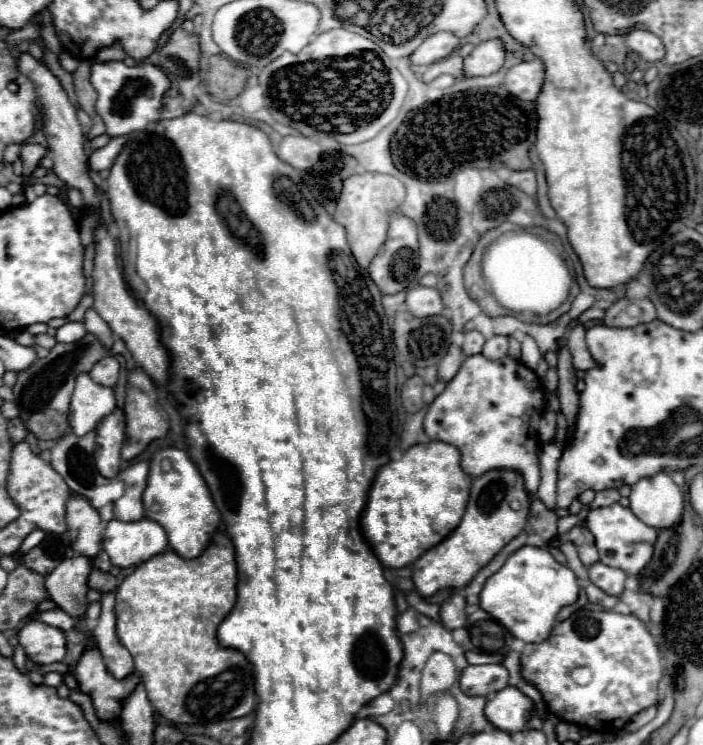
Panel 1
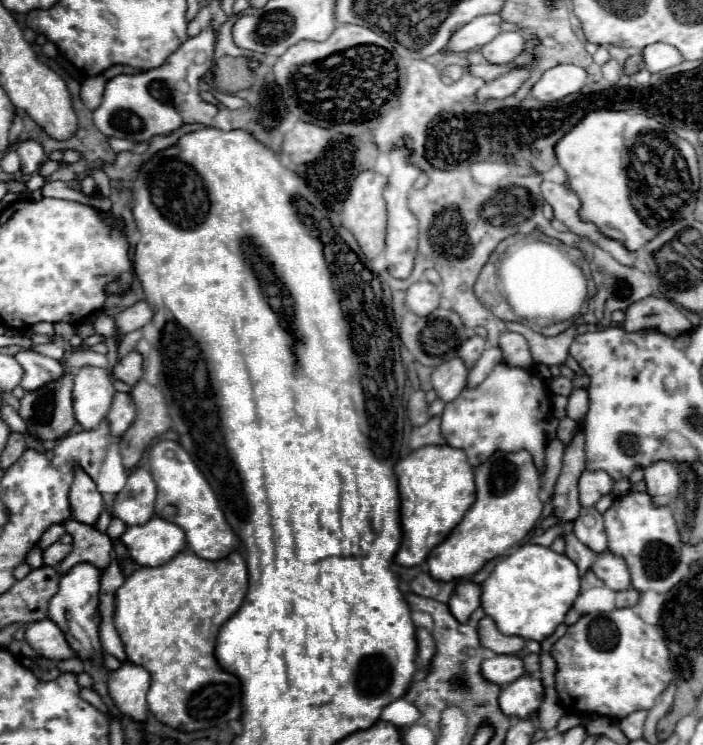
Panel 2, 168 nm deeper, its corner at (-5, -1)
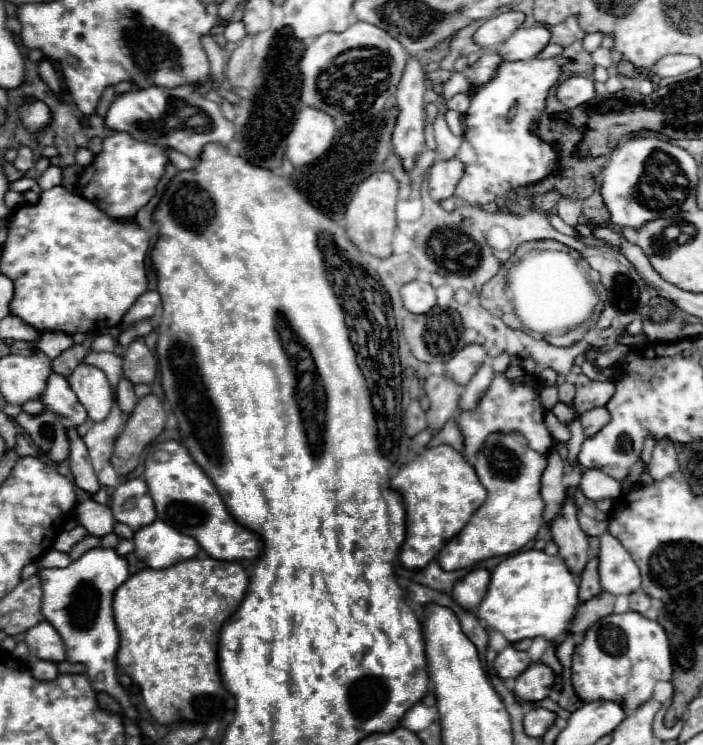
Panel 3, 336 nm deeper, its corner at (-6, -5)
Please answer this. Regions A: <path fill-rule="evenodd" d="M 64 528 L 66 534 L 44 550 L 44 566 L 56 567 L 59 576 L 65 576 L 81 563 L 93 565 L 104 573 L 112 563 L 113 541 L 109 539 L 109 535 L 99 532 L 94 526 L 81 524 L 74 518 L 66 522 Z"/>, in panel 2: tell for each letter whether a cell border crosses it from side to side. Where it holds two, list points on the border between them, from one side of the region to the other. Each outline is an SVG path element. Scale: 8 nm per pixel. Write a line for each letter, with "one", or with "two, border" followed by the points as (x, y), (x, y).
A: two, border (66, 533), (71, 537), (71, 551), (56, 567)

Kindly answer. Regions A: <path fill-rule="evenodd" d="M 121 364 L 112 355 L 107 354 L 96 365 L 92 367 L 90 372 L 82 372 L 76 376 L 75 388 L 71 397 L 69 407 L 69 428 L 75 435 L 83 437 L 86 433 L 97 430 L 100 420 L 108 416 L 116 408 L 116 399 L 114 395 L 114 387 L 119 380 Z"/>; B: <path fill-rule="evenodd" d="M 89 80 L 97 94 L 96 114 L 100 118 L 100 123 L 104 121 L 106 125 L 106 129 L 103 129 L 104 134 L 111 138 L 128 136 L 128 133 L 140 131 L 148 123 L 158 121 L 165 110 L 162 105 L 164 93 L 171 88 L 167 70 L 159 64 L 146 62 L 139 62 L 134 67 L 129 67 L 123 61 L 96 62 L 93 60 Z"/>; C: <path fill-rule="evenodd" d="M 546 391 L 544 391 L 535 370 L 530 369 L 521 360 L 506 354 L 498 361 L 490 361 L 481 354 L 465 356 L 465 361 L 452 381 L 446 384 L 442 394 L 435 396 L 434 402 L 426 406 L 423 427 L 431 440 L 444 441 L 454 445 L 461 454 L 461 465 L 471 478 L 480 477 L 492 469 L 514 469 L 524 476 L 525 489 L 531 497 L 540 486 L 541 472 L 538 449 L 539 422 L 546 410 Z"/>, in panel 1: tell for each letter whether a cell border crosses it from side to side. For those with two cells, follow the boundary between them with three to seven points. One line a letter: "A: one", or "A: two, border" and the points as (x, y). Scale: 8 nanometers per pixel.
A: two, border (89, 372), (89, 376), (95, 382), (113, 388)
B: one
C: one

